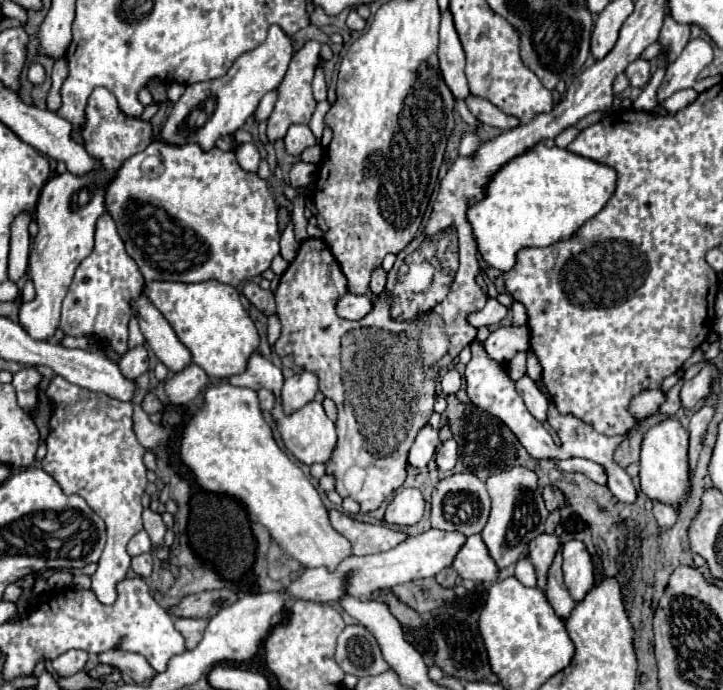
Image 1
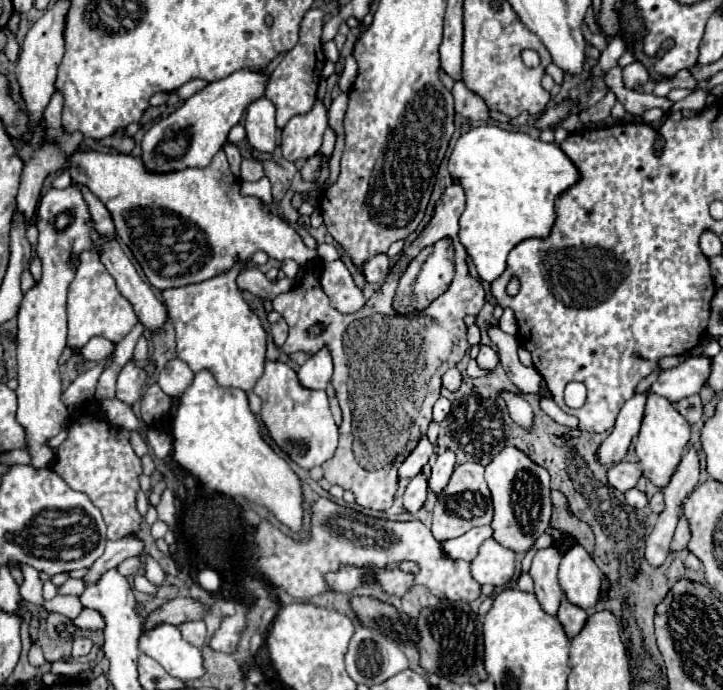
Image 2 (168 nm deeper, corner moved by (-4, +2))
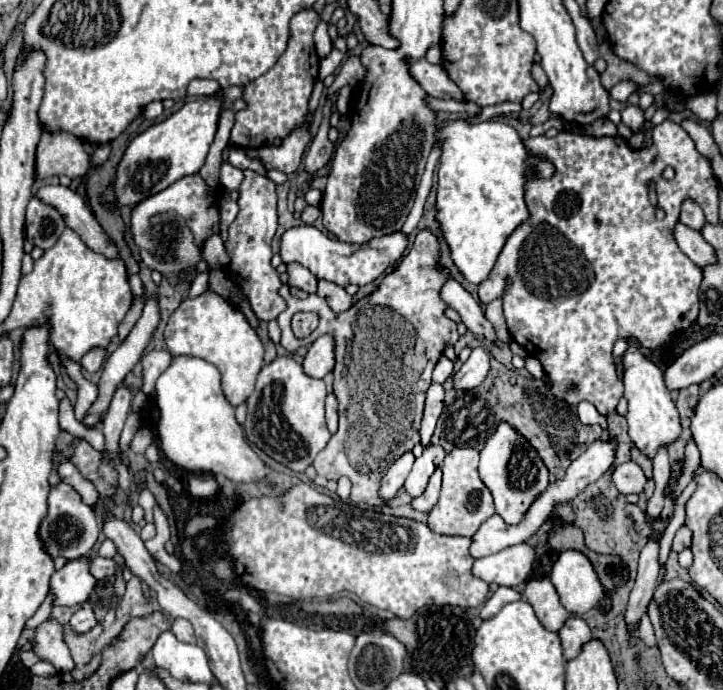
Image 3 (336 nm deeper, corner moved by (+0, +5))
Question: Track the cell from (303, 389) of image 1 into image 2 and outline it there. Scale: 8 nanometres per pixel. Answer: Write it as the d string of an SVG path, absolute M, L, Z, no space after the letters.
M321 348L315 352L301 368L299 368L299 380L305 388L311 390L325 390L331 374L333 374L333 362L331 362L331 352L327 348Z

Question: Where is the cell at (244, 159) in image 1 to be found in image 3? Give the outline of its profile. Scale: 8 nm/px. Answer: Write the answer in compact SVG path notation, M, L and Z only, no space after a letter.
M243 169L243 175L245 179L239 187L239 199L237 199L239 215L229 225L229 241L225 243L231 255L227 273L233 277L233 281L241 285L255 315L261 321L271 321L287 307L277 293L281 287L279 273L277 269L271 267L271 257L273 257L271 239L277 229L277 193L275 193L275 183L269 177L259 175L251 169Z

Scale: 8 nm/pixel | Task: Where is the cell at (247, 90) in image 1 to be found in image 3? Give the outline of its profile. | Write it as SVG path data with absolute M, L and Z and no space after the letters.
M213 95L205 99L187 101L179 111L169 115L165 121L151 125L147 131L137 135L125 149L123 159L117 167L115 195L119 205L137 205L143 197L163 191L179 177L197 173L207 157L207 151L217 133L223 97Z

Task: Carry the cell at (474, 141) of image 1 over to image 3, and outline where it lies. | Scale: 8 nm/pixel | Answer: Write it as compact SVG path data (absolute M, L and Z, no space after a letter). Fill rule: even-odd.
M463 119L447 121L439 129L439 137L443 143L443 153L439 159L439 183L437 183L437 219L441 223L441 229L445 233L445 239L451 247L451 257L459 271L465 275L467 281L479 285L485 281L507 241L507 237L529 219L529 209L525 203L525 185L529 179L549 179L555 173L555 165L541 157L533 155L519 133L501 121L481 121L475 125L467 125ZM527 167L533 169L533 173L527 173Z

